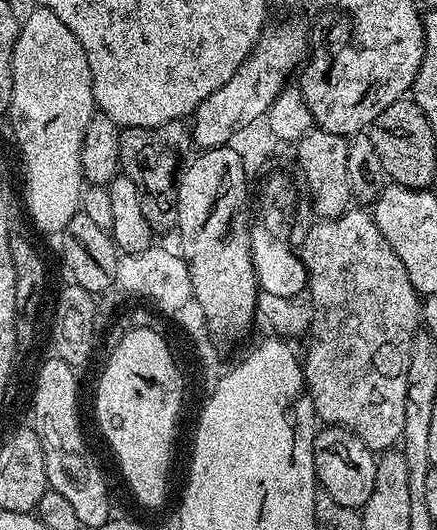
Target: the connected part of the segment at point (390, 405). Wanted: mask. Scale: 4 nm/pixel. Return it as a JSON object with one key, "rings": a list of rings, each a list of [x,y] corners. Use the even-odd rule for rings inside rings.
{"rings":[[[351,207],[339,217],[315,220],[315,225],[302,237],[300,256],[307,271],[308,296],[314,304],[314,314],[310,331],[305,338],[306,357],[304,353],[304,372],[306,389],[314,404],[314,412],[319,422],[330,427],[347,429],[363,441],[366,446],[375,451],[390,451],[402,440],[405,423],[405,401],[408,395],[409,360],[412,357],[413,339],[420,329],[420,295],[412,287],[412,279],[408,279],[408,271],[404,271],[404,263],[400,263],[400,255],[388,247],[388,239],[380,235],[380,227],[376,227],[373,216],[365,208]]]}

